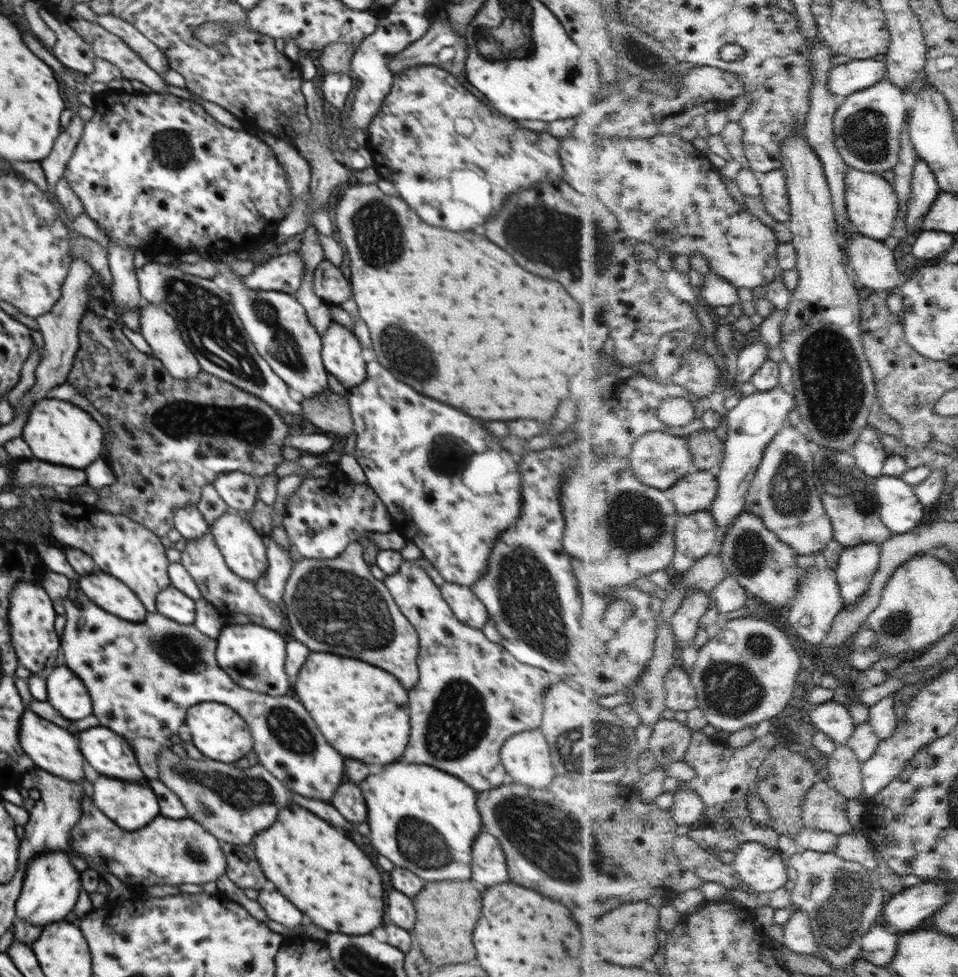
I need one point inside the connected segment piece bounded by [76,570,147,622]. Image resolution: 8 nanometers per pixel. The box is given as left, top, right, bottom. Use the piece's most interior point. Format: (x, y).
(107, 592)

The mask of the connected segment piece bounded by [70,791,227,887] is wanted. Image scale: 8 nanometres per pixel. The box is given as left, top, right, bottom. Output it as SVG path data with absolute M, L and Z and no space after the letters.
M89 791L80 801L83 813L71 830L70 839L74 837L73 844L70 844L71 850L108 867L108 872L112 872L125 885L203 885L226 874L227 860L220 841L199 822L188 817L174 820L159 814L144 828L128 831L98 810Z

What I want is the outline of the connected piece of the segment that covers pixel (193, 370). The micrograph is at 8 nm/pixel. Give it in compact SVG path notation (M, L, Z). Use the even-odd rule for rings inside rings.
M143 302L140 312L140 334L175 379L193 379L201 370L194 353L182 340L174 318L162 307Z

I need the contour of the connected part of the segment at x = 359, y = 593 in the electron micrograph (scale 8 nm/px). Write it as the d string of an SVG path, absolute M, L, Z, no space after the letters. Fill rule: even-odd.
M283 526L272 528L273 540L278 547L292 560L291 571L285 585L282 606L286 606L288 626L296 640L304 642L314 652L334 652L338 656L360 658L368 664L374 664L390 674L394 674L400 684L410 690L419 679L418 656L419 636L414 625L402 614L396 601L390 596L388 588L378 580L370 570L369 564L364 562L364 546L360 542L348 544L341 556L328 560L314 560L298 558L294 560L290 553L290 541L287 539Z

